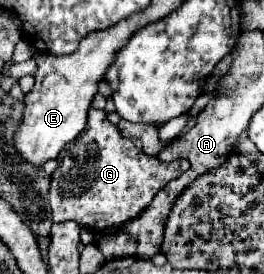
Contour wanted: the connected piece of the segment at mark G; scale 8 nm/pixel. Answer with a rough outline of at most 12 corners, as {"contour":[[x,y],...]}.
{"contour":[[106,113],[66,145],[54,223],[104,233],[188,169],[140,153]]}

